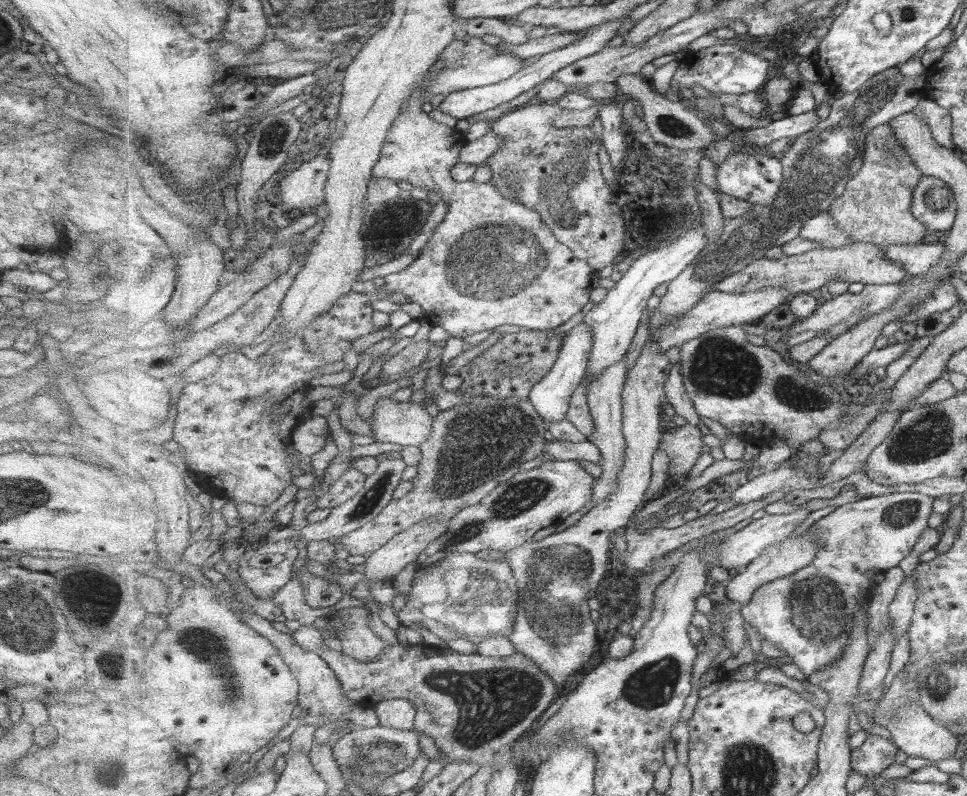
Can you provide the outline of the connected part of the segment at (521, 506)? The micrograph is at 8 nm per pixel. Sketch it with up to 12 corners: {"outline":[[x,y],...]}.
{"outline":[[546,460],[461,510],[418,557],[515,550],[587,506],[578,460]]}

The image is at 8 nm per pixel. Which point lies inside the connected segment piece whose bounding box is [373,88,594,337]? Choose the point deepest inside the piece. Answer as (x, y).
(457, 279)

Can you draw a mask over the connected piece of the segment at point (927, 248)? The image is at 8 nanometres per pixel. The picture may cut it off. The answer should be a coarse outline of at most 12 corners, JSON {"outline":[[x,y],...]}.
{"outline":[[945,242],[883,245],[909,277],[925,275],[943,257]]}

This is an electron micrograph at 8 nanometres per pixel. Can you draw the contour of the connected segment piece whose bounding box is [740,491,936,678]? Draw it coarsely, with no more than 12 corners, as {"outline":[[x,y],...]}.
{"outline":[[863,497],[810,528],[816,560],[740,614],[806,678],[841,657],[873,578],[936,499]]}

